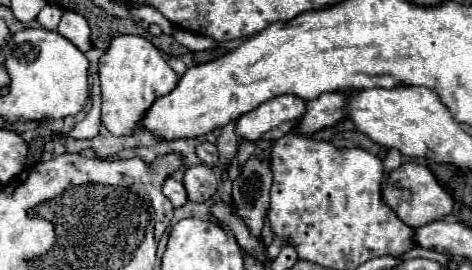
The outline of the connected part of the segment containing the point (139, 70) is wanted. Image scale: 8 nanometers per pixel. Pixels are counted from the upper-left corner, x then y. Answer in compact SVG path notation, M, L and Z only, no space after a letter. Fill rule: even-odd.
M142 36L114 38L106 54L100 58L98 66L100 66L100 84L102 84L102 124L114 136L132 136L136 130L142 130L142 118L146 116L146 110L150 110L150 106L154 104L154 98L160 98L162 94L170 94L170 90L178 86L178 76L168 66L166 56Z

